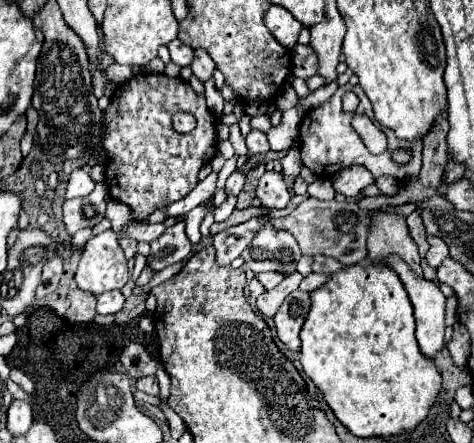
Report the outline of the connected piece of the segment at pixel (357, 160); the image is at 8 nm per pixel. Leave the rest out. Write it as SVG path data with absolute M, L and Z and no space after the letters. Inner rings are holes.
M345 84L345 86L339 86L339 90L325 102L321 104L319 108L313 108L309 110L305 116L303 116L303 122L301 122L301 128L299 128L299 138L301 138L301 146L299 146L299 154L301 154L301 162L303 166L307 166L309 170L313 170L319 178L329 178L333 174L337 174L339 170L343 168L349 168L349 166L365 166L369 168L369 172L379 178L379 176L389 176L389 178L395 178L397 182L409 182L409 180L417 180L419 176L419 170L421 170L421 150L423 150L423 144L421 140L415 140L415 142L407 142L407 140L399 140L395 136L395 132L389 132L389 128L385 128L385 134L387 134L387 150L379 156L373 156L367 146L361 142L359 134L353 130L351 126L351 118L353 114L347 114L341 110L341 96L343 92L355 92L359 96L359 106L353 114L365 114L373 120L373 110L371 110L371 102L369 98L365 96L363 88L361 86L351 86L351 84ZM395 148L407 148L407 150L413 150L413 160L407 164L407 166L397 166L393 160L391 160L391 152Z

